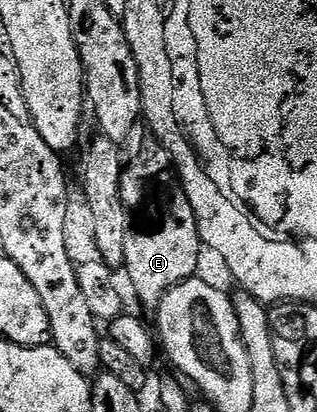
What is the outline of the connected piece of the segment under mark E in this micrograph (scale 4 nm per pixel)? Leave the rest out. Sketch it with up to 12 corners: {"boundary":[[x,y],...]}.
{"boundary":[[160,143],[121,170],[123,273],[149,308],[198,272],[195,211]]}

